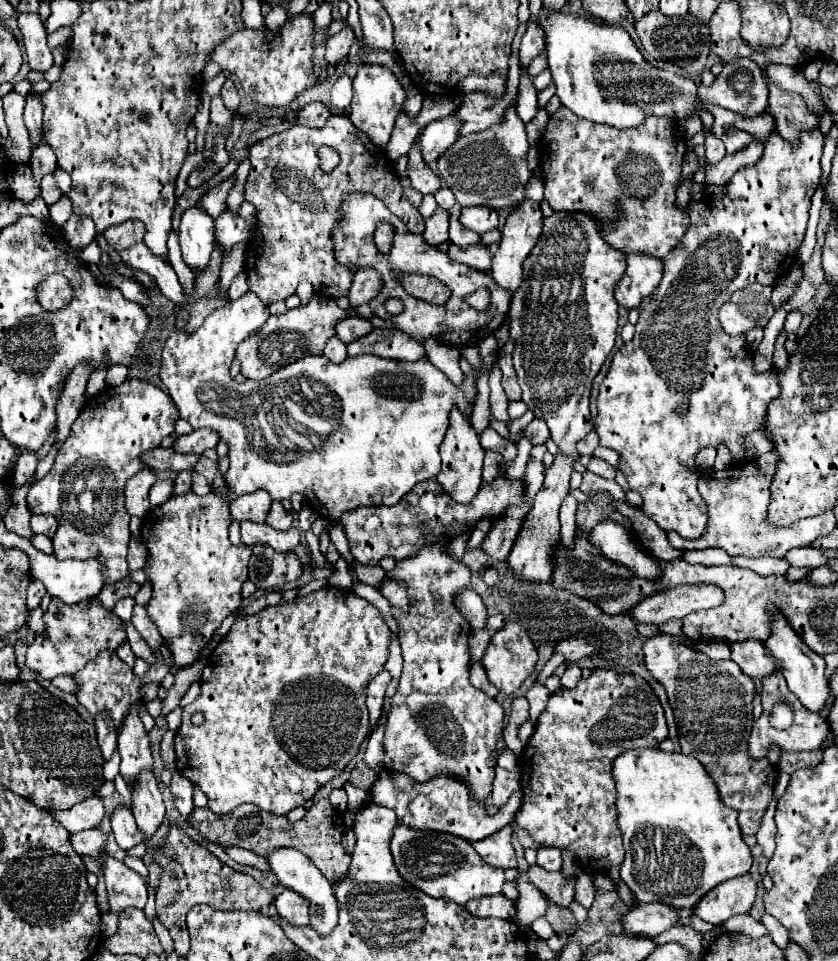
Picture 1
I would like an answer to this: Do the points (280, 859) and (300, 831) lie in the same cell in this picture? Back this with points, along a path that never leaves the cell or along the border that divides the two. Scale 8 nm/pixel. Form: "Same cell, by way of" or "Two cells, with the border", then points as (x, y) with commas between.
Two cells, with the border (267, 858), (270, 856), (270, 853), (273, 853), (280, 847), (289, 847), (301, 851), (311, 859), (311, 862), (324, 874), (328, 881), (334, 882)

